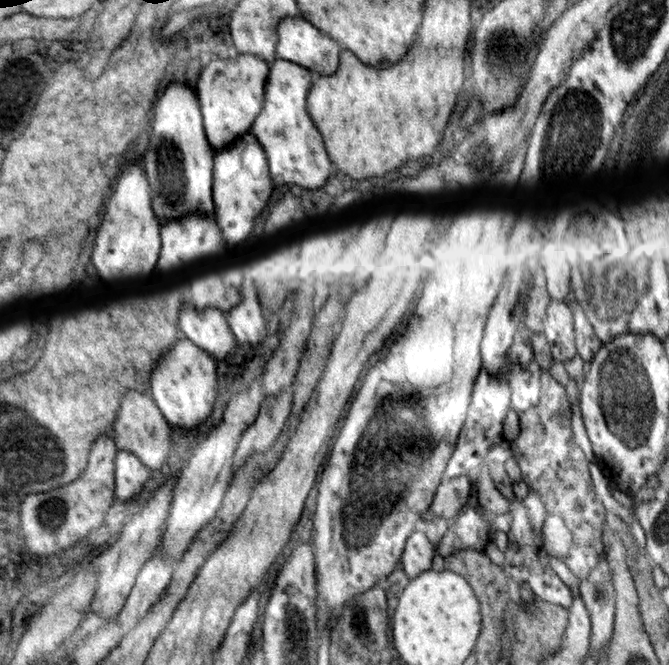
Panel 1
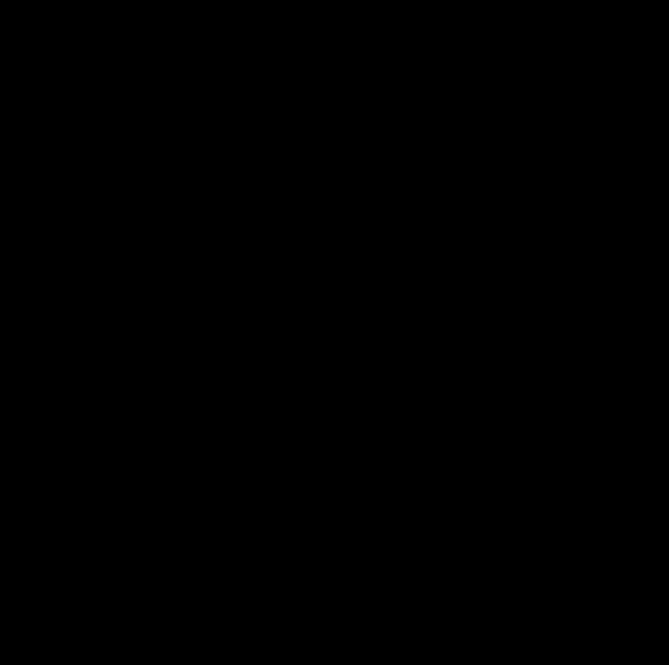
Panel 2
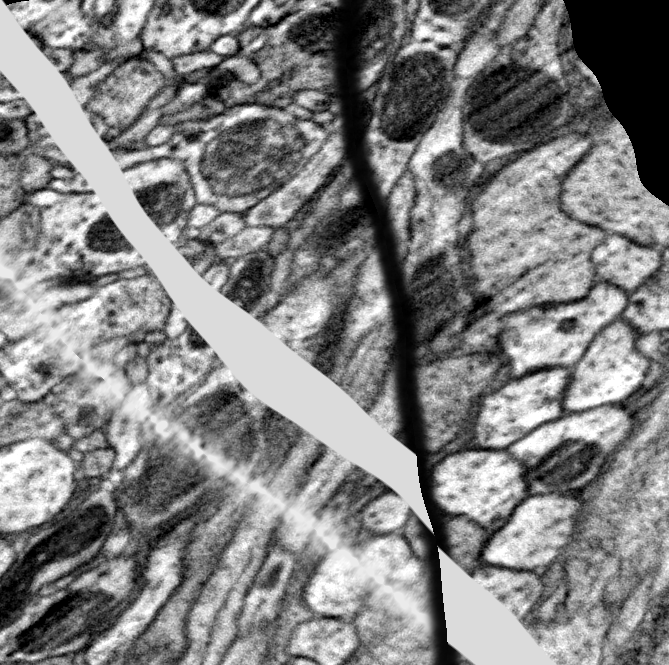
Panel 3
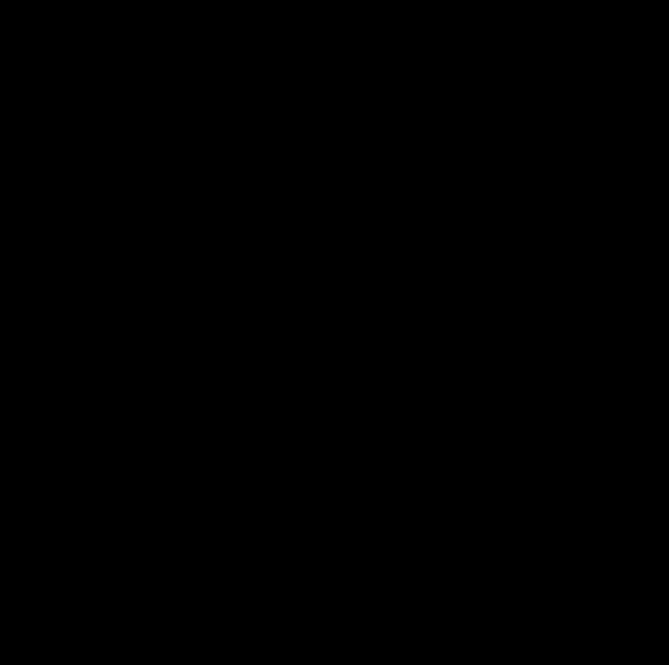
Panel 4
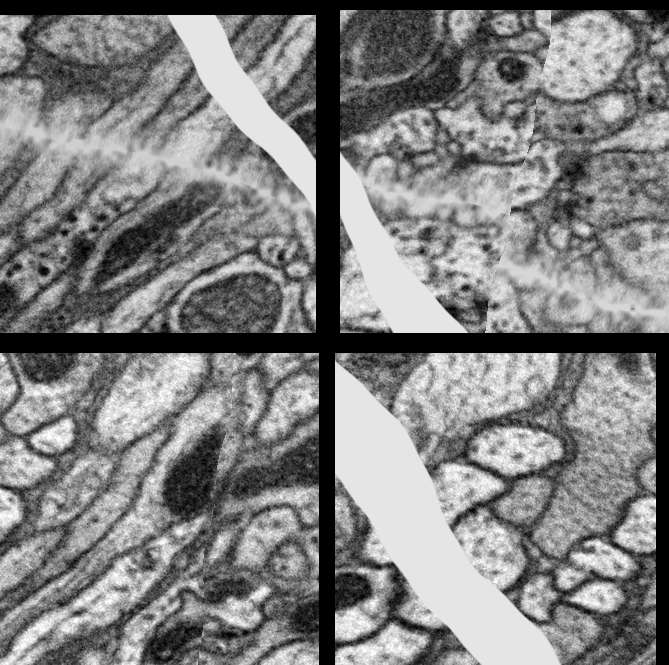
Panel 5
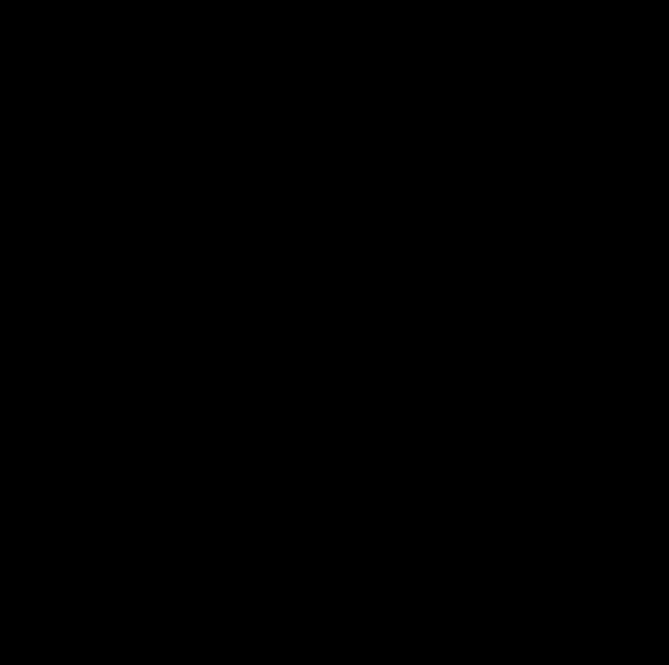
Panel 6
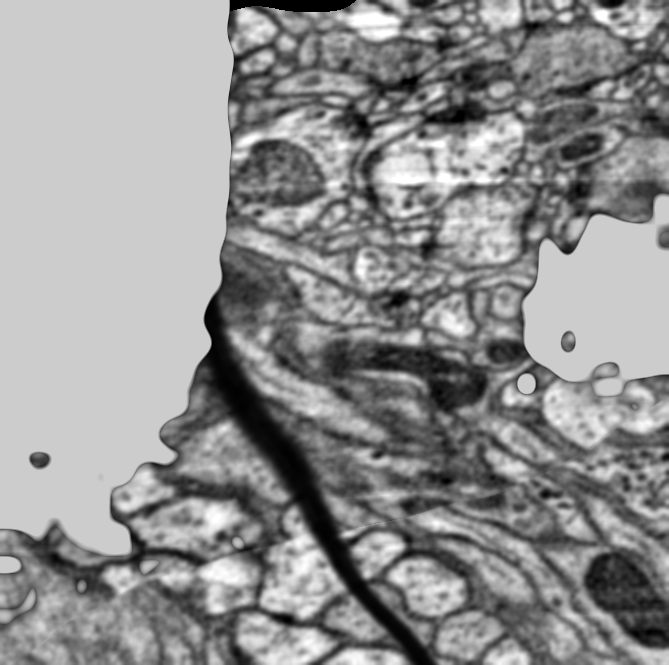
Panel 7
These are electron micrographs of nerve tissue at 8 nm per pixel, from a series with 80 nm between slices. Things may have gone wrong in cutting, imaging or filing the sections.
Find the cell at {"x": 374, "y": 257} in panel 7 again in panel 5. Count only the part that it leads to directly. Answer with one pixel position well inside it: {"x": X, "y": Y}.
{"x": 380, "y": 174}

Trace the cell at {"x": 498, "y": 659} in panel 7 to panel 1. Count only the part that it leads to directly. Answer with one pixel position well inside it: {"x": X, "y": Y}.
{"x": 130, "y": 475}

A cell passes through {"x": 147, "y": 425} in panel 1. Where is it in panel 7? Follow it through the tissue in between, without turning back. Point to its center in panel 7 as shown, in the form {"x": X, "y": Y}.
{"x": 465, "y": 636}

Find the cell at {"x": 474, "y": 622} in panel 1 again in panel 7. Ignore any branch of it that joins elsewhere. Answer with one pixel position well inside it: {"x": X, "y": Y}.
{"x": 597, "y": 402}

